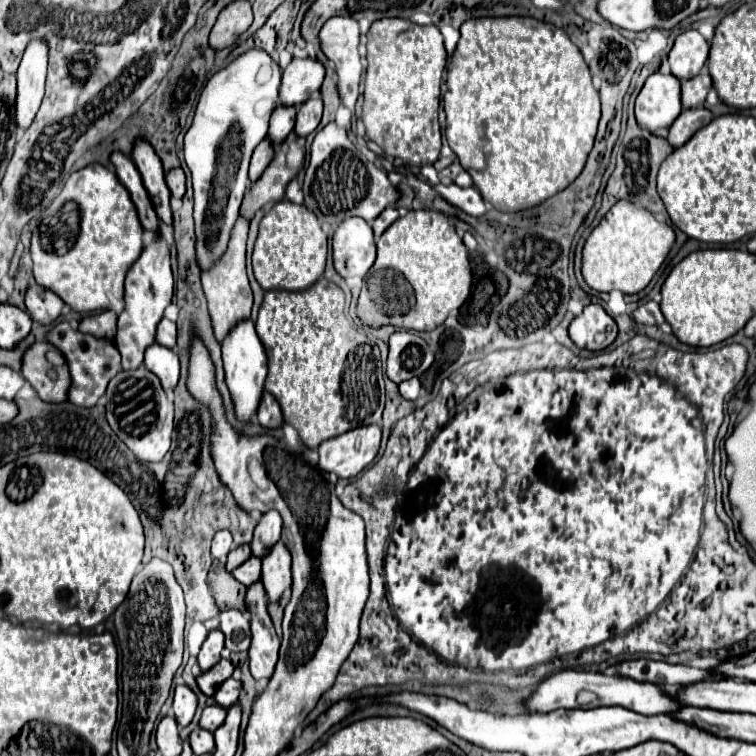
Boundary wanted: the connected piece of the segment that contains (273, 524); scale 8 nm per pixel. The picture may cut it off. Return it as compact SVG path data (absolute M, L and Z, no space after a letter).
M267 511L265 515L261 515L257 527L255 527L255 535L251 541L251 549L255 557L263 557L267 547L277 543L281 537L281 515L277 511Z

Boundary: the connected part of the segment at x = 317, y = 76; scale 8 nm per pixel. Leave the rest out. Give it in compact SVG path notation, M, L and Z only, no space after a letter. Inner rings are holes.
M293 59L281 77L281 105L301 107L321 87L323 77L325 69L317 59Z

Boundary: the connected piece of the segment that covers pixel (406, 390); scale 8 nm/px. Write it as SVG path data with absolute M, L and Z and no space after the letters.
M413 377L413 379L409 379L409 381L399 383L399 391L401 391L401 395L403 395L405 399L409 399L409 401L415 401L415 399L417 399L419 389L421 389L421 383L419 383L419 379L417 379L417 377Z

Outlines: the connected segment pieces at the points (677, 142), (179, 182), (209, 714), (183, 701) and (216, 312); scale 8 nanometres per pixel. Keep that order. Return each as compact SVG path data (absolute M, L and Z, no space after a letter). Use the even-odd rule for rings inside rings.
M695 107L695 109L687 109L679 115L679 119L669 127L669 143L673 147L681 147L683 143L687 143L691 139L691 135L705 127L709 121L713 119L713 113L705 107Z
M181 167L169 171L169 175L167 175L167 187L169 187L171 195L177 197L177 199L181 199L185 195L185 173L183 173Z
M217 703L215 705L209 705L209 707L203 709L203 715L201 715L199 725L203 729L207 729L207 731L213 733L217 727L221 727L221 723L225 723L225 715L227 715L227 709L225 707L217 707Z
M185 683L177 685L175 697L173 697L173 713L177 723L183 727L189 725L195 715L195 709L197 709L197 695Z
M243 217L237 219L233 233L231 233L231 241L227 247L227 253L223 255L223 259L211 269L207 271L201 281L203 281L203 291L209 303L209 315L211 315L211 323L213 323L213 333L217 343L223 343L223 339L229 335L229 331L239 323L249 319L251 315L251 305L253 305L253 293L249 287L249 279L245 273L245 241L247 241L247 229L249 229L249 221L245 221Z

